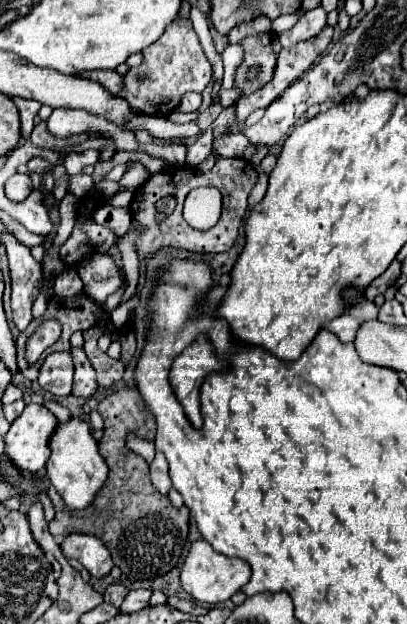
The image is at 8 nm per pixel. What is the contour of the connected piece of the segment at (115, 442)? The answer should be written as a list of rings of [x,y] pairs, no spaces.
[[[115,392],[97,404],[97,412],[105,420],[99,452],[109,466],[109,478],[97,492],[91,506],[83,510],[67,508],[57,490],[49,486],[47,496],[57,510],[57,516],[49,524],[49,530],[57,540],[61,540],[63,534],[67,536],[73,532],[97,536],[109,548],[115,566],[121,568],[121,572],[131,582],[163,576],[179,562],[187,540],[189,510],[185,506],[173,508],[167,496],[153,490],[149,482],[149,464],[143,458],[127,452],[125,446],[129,432],[135,432],[143,438],[155,438],[155,418],[145,406],[139,392]]]

